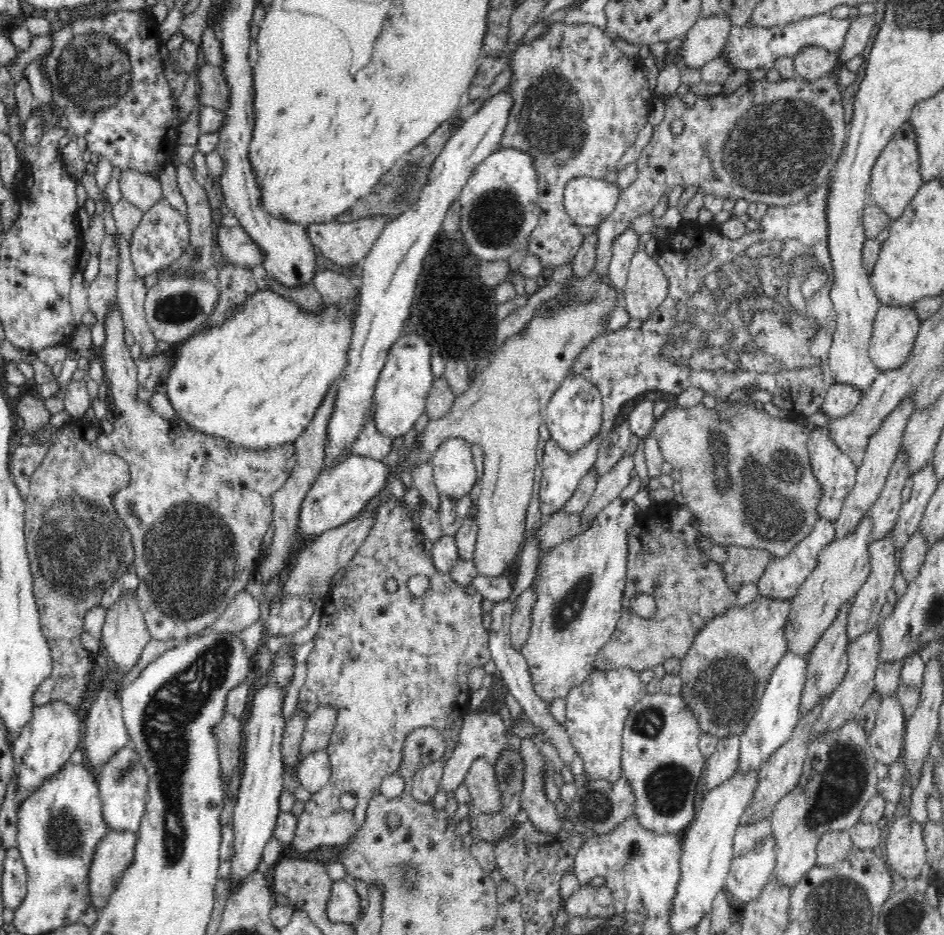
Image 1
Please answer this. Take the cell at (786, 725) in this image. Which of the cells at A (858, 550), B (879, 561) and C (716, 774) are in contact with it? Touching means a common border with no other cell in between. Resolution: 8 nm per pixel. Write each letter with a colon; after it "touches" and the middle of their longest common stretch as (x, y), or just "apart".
A: touches (796, 653)
B: apart
C: touches (738, 752)

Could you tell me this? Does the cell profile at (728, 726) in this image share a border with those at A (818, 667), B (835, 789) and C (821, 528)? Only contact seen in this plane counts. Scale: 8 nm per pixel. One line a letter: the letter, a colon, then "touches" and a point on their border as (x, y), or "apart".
A: apart
B: apart
C: touches (773, 597)

